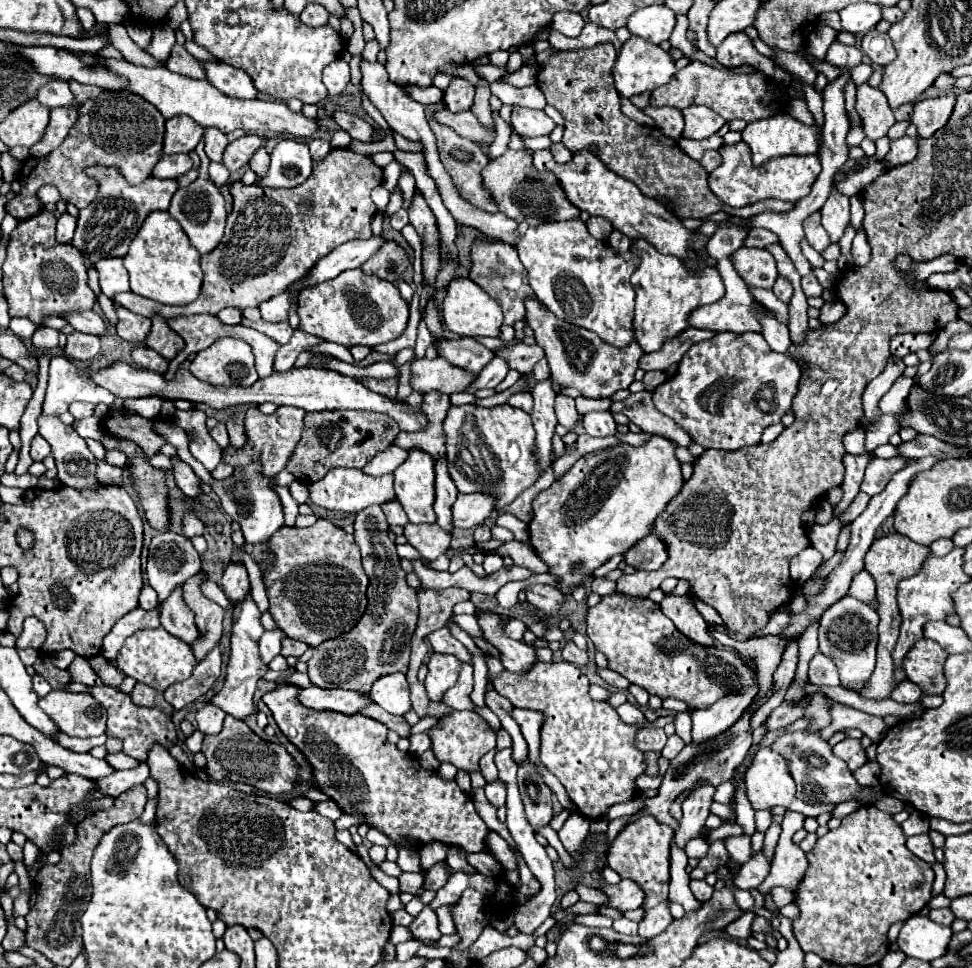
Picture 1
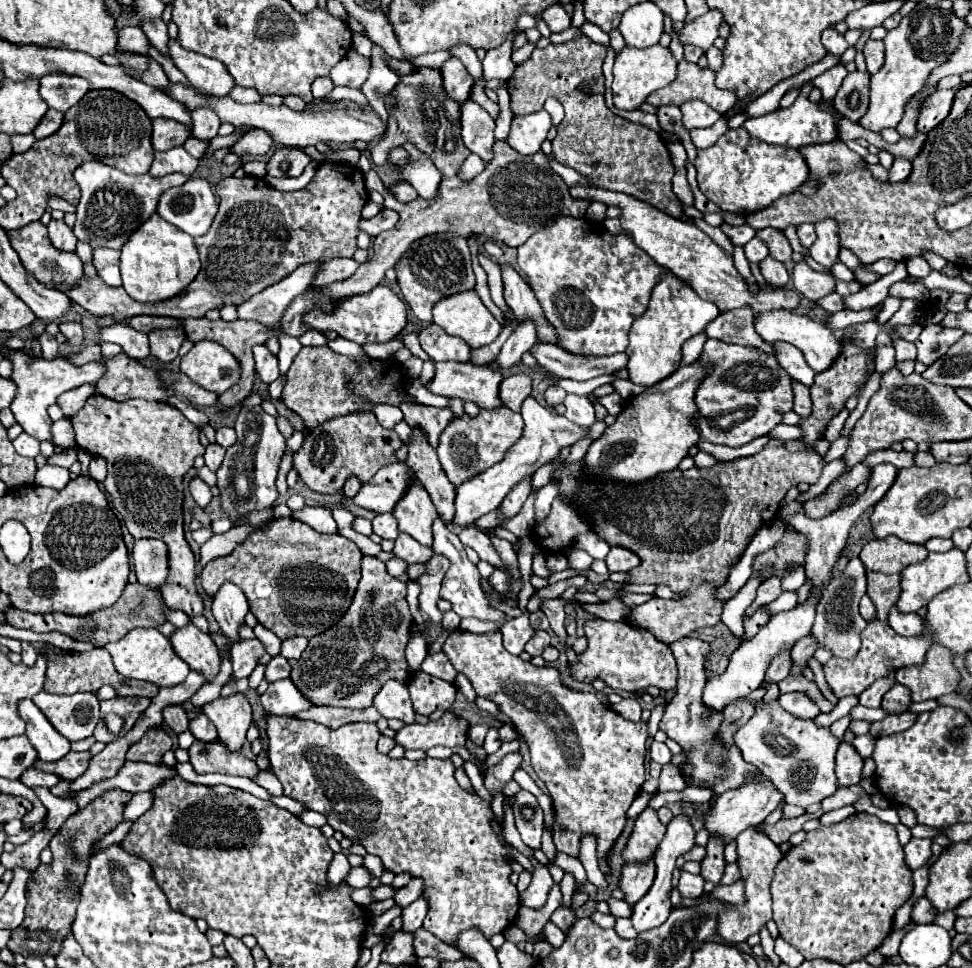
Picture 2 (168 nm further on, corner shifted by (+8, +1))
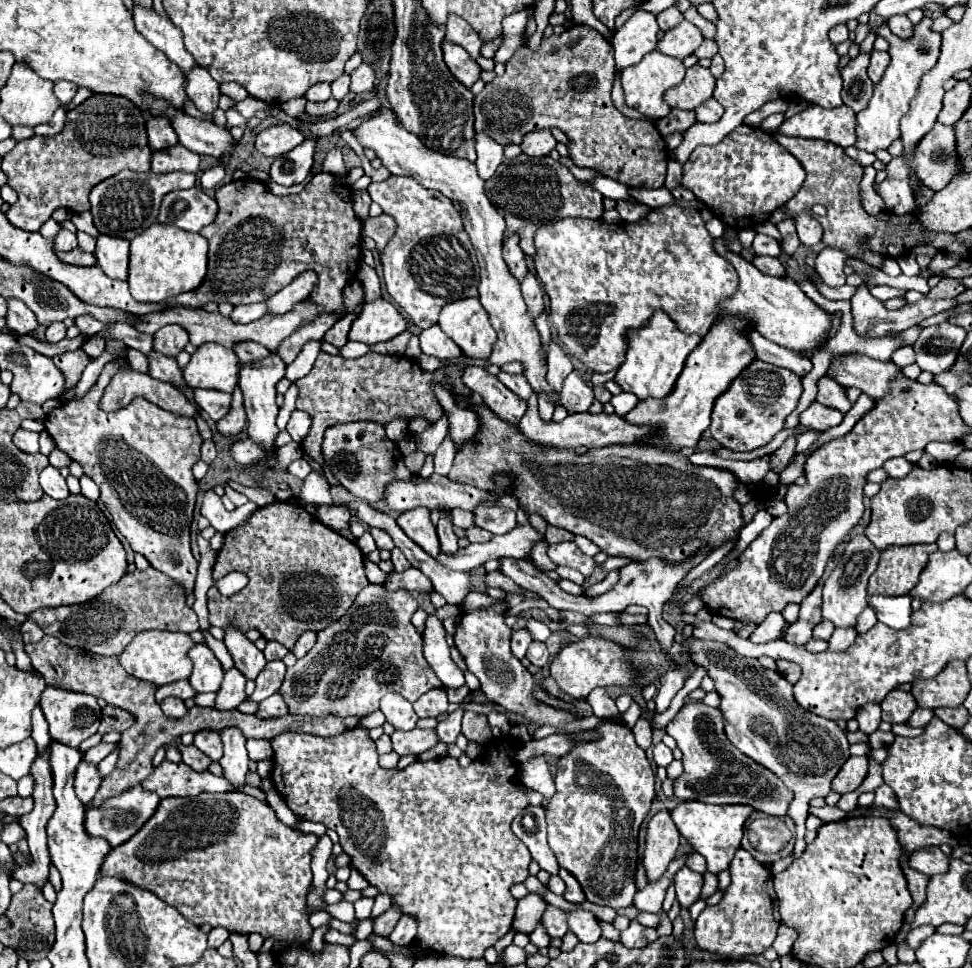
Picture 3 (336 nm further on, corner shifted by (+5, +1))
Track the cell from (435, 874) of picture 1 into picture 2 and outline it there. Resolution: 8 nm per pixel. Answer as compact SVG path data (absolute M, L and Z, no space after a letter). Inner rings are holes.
M410 880L404 888L400 888L394 894L394 902L400 908L406 908L408 904L412 904L416 898L420 898L420 890L422 890L422 882L420 880Z

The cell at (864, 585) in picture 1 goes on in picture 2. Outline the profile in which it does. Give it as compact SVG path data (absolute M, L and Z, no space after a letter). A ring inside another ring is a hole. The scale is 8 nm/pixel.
M864 596L862 602L860 602L860 614L862 614L862 618L864 618L866 622L870 622L870 620L876 618L876 606L872 604L872 600L870 600L868 596Z

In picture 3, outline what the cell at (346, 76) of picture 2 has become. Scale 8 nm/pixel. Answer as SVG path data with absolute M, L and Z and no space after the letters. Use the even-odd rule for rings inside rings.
M341 74L333 84L331 84L331 90L333 90L333 98L337 100L343 100L347 94L349 94L349 88L351 86L351 76L349 74Z

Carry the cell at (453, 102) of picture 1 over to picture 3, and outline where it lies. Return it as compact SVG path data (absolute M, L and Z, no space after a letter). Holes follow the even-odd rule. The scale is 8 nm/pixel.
M443 40L443 56L445 56L445 64L449 66L451 74L467 88L471 88L479 76L481 76L481 68L475 60L471 60L471 56L467 54L465 48L461 48L459 44L447 42Z

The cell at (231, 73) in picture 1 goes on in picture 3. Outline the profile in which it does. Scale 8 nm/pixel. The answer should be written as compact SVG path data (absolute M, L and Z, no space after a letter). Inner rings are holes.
M141 6L133 8L133 20L137 32L141 32L155 48L165 52L165 56L183 70L183 74L189 74L193 68L197 68L193 56L183 46L181 30L173 22L161 18L153 8L145 10Z

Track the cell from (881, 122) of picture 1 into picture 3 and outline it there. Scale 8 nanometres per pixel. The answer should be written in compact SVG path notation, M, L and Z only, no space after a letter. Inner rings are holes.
M859 54L841 70L843 104L849 106L853 112L865 110L873 94L873 82L867 76L867 66L869 66L869 54Z

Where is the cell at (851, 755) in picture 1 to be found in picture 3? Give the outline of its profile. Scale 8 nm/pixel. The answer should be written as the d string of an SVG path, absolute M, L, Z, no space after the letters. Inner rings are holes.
M849 756L847 762L841 766L839 774L833 778L833 784L831 784L833 792L839 792L839 794L853 792L867 776L867 764L869 764L867 756Z

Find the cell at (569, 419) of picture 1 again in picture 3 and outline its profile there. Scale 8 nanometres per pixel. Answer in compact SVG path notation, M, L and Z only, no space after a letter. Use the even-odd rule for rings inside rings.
M551 340L549 356L547 356L547 384L559 392L563 388L567 374L571 372L573 372L573 364L569 356L563 352L563 348L555 340Z

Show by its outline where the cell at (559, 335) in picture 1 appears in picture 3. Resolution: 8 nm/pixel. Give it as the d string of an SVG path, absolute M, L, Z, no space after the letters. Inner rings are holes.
M511 236L503 242L503 260L505 260L509 272L519 282L523 282L523 278L527 276L527 264L525 264L525 256L519 248L519 238L517 236Z

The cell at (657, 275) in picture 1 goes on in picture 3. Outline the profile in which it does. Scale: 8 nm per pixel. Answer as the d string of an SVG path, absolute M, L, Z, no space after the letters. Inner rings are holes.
M657 310L655 316L651 316L647 324L629 332L627 358L619 366L619 370L615 374L615 382L625 392L637 394L639 400L649 398L649 396L663 398L671 392L677 376L683 370L685 358L699 346L699 342L701 342L701 338L697 334L683 334L663 310Z

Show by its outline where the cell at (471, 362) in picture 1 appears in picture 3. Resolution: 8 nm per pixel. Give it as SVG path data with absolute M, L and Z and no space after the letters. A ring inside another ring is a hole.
M437 324L431 326L431 328L425 328L419 334L419 340L421 340L423 354L429 354L429 356L435 356L435 358L441 358L441 360L463 356L459 346L455 346L455 342L451 342Z

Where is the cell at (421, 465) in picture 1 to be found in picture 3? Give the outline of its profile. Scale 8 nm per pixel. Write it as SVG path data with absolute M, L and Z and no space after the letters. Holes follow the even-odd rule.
M423 508L407 510L397 518L397 524L413 542L417 542L427 554L435 558L441 552L441 546L439 546L437 530L431 524L429 516L431 516L431 510L423 510Z

